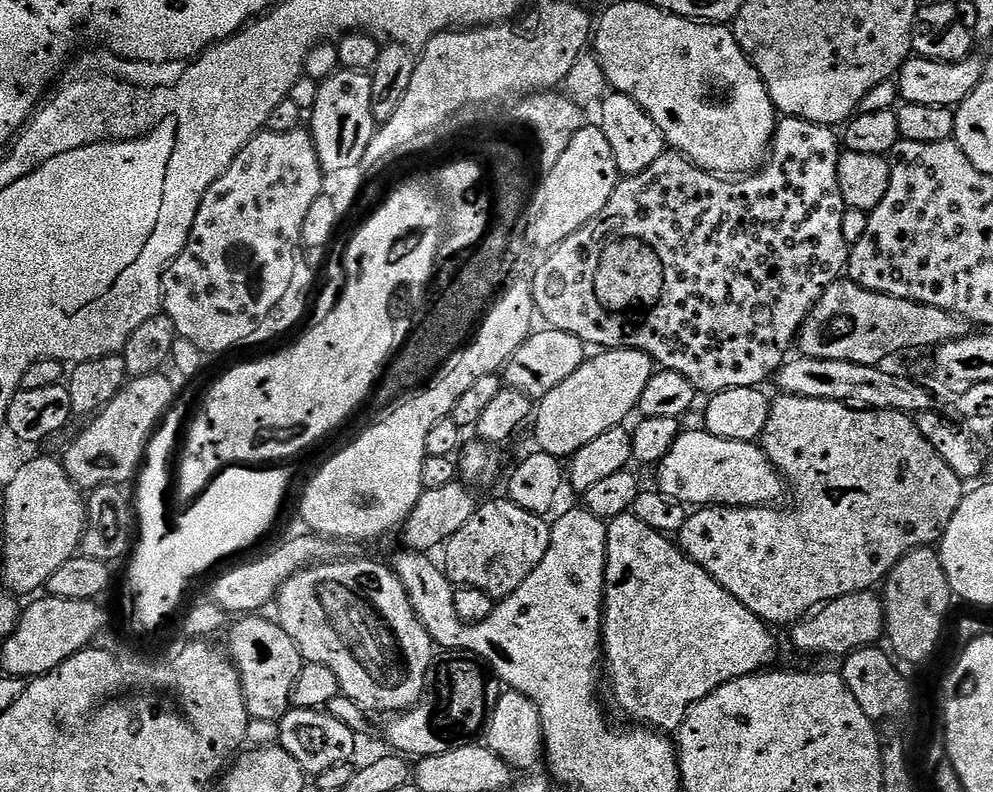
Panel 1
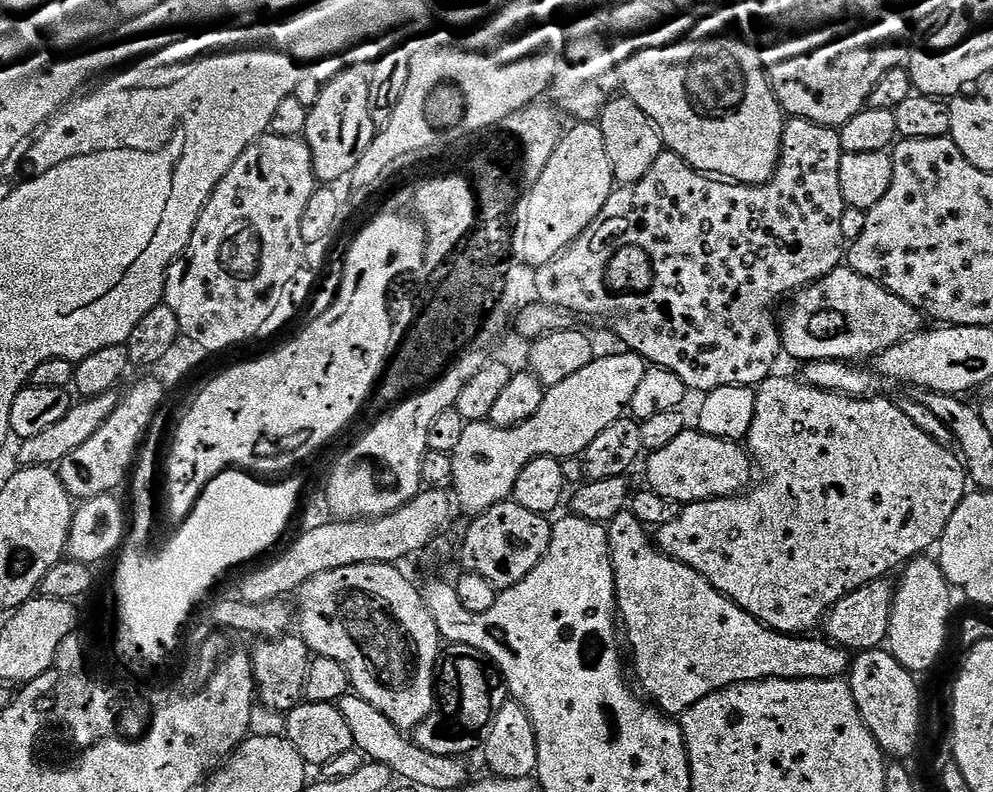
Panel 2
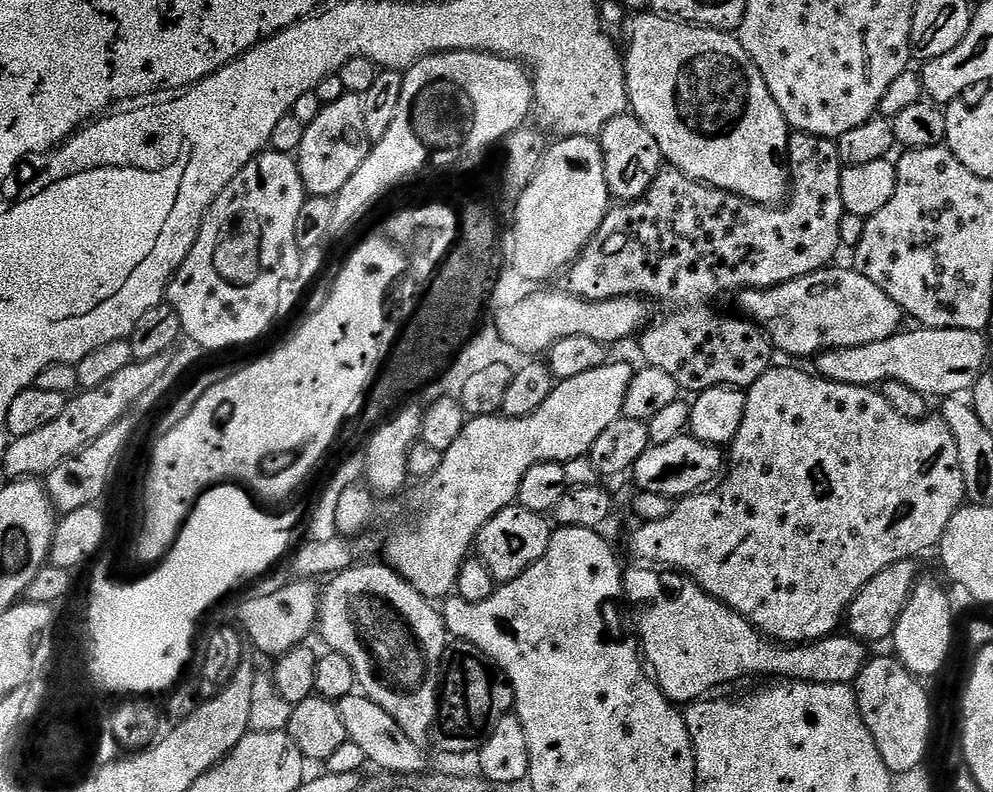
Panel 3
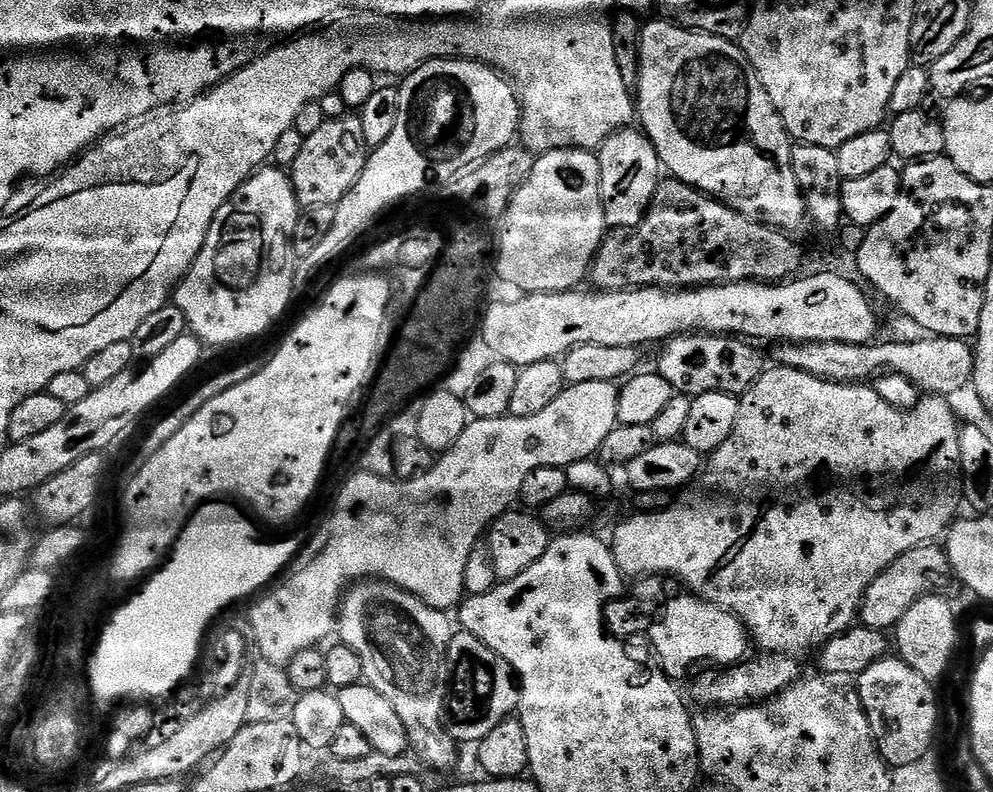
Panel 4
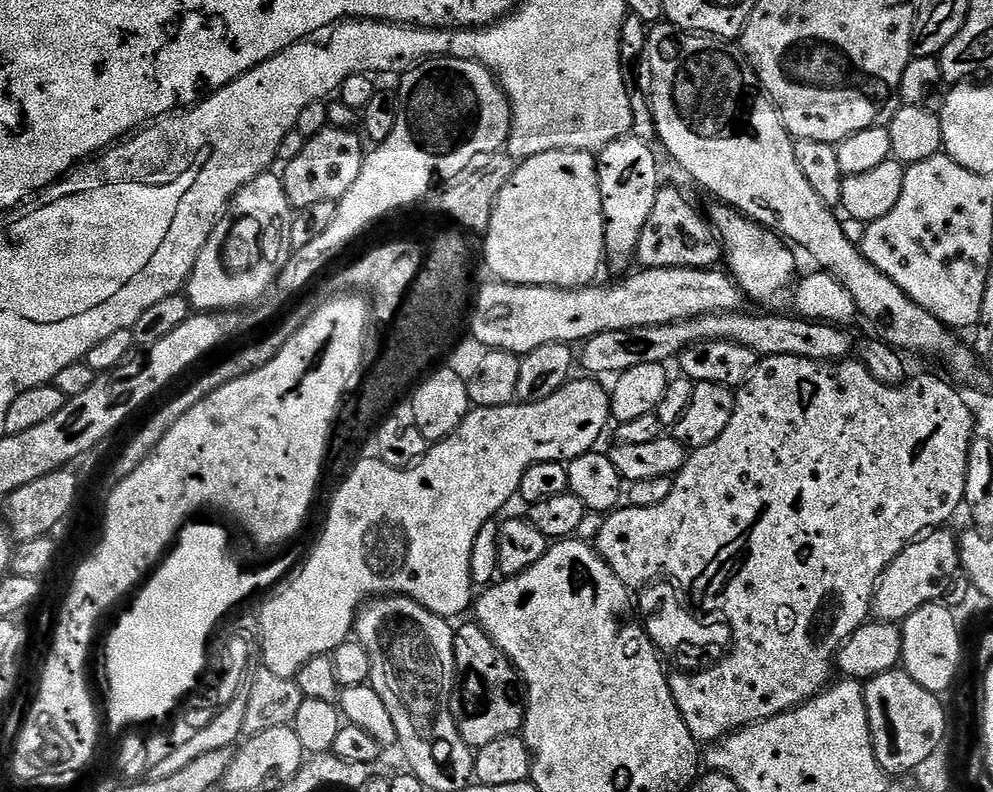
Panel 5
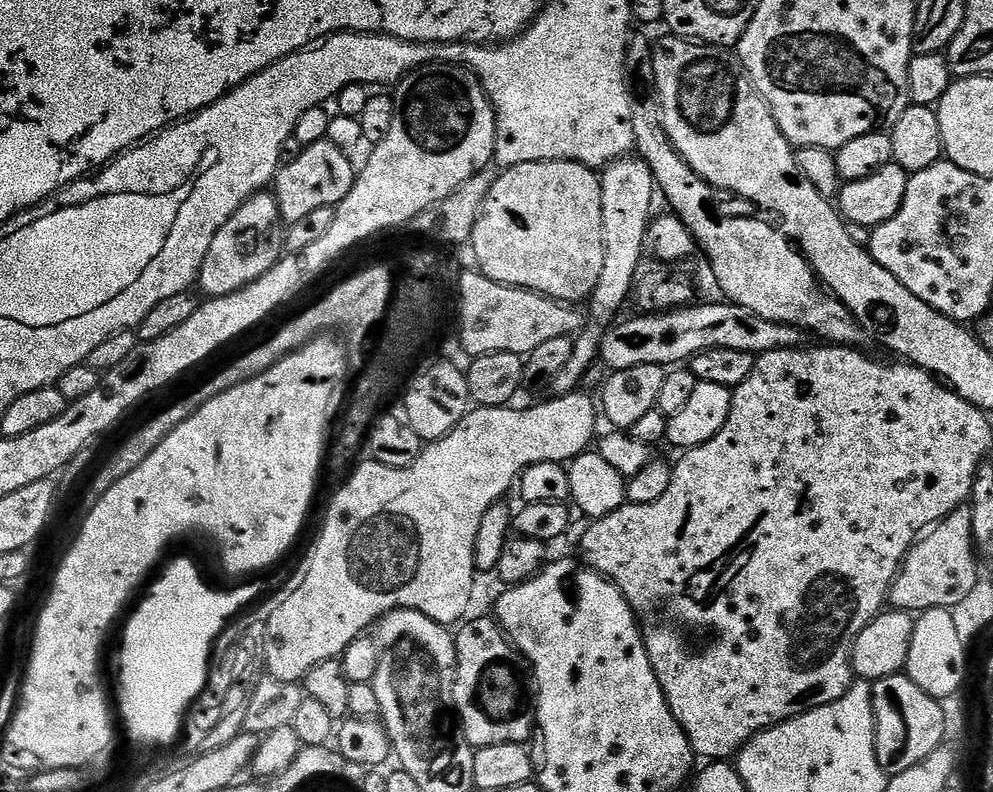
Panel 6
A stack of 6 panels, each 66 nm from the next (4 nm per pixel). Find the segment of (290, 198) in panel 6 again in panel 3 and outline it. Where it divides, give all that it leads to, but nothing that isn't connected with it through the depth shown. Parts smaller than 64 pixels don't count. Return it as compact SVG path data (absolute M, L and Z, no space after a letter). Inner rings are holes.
M340 94L337 100L332 100L329 104L327 101L321 107L318 118L314 118L314 122L306 125L302 146L298 153L298 163L302 174L302 182L304 183L304 191L308 196L331 196L334 198L340 193L342 186L346 186L346 182L350 182L354 170L358 170L358 166L362 166L362 162L368 156L370 147L370 141L366 134L366 118L362 114L363 109L363 96Z

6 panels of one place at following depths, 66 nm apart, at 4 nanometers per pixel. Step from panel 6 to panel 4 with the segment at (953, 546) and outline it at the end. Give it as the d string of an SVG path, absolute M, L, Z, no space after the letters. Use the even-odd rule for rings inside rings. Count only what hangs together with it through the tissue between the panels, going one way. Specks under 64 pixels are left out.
M939 543L923 544L898 558L866 590L860 604L858 620L863 627L872 628L875 632L887 633L900 623L906 610L922 596L939 593L948 583L953 583L954 573L948 561L947 551Z

